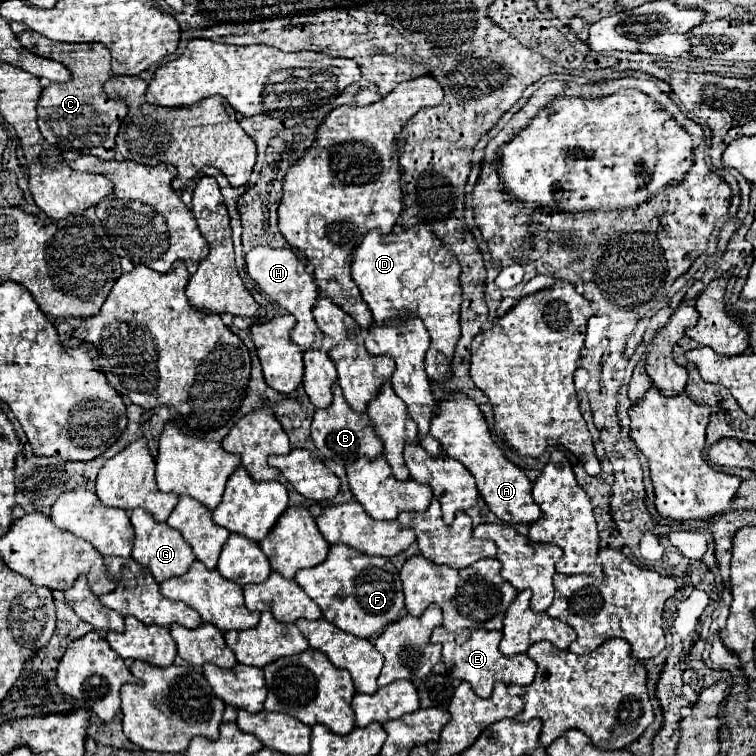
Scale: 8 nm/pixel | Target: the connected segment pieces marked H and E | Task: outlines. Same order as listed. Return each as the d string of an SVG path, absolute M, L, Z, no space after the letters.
M257 246L249 250L245 256L245 262L247 262L249 278L261 288L261 292L265 292L279 306L283 304L283 308L295 316L297 324L295 324L295 330L291 332L291 340L303 350L313 348L315 332L317 332L317 326L313 320L313 308L319 297L319 289L313 275L305 272L305 264L301 264L297 254L289 248L267 248L267 246Z
M443 626L435 628L433 634L431 634L431 642L443 644L443 662L445 662L447 672L457 680L469 682L473 692L479 698L489 698L495 682L517 684L517 686L527 686L527 684L533 682L537 664L527 654L515 654L511 658L503 656L499 652L499 642L503 638L501 632L495 632L495 630L491 630L491 632L489 630L471 630L471 638L467 638L461 646L455 644L455 638L457 638L457 634L455 632L445 632Z

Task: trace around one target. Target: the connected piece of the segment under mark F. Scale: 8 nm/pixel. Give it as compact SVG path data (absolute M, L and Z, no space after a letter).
M343 544L331 546L325 562L297 572L295 582L319 604L325 620L359 638L377 636L385 626L397 622L403 610L403 588L391 560L367 556Z

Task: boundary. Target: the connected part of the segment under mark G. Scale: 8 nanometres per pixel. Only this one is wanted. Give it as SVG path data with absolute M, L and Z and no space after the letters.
M137 508L137 512L131 512L131 524L135 528L135 544L133 544L131 558L135 562L139 562L141 566L149 568L157 582L163 582L163 580L169 580L175 576L183 576L191 568L195 554L189 548L189 544L183 542L181 534L177 530L169 528L167 524L157 524L147 512L141 512L141 508Z

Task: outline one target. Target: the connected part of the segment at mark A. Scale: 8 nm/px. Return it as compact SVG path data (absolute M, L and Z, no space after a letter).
M455 394L449 400L441 402L435 418L431 420L429 434L435 440L439 440L443 452L449 458L459 460L473 474L481 498L499 520L503 520L509 526L515 526L515 524L533 524L535 520L541 518L541 510L531 498L529 478L523 474L523 470L511 464L497 448L497 444L491 440L487 422L477 404L473 404L461 394Z

